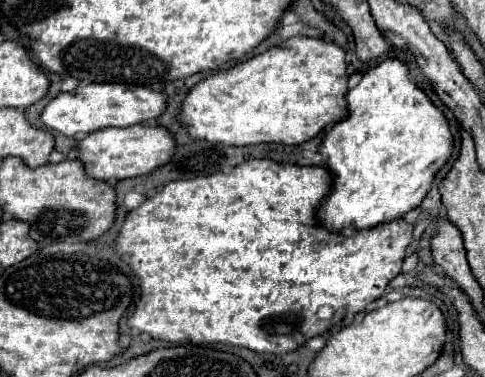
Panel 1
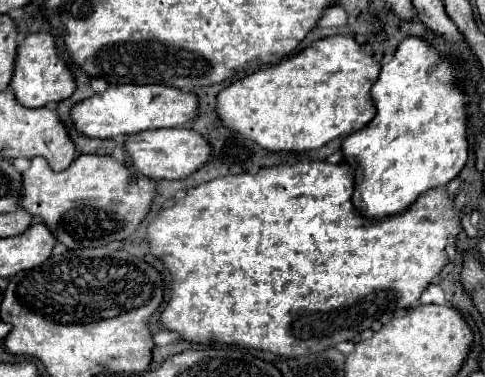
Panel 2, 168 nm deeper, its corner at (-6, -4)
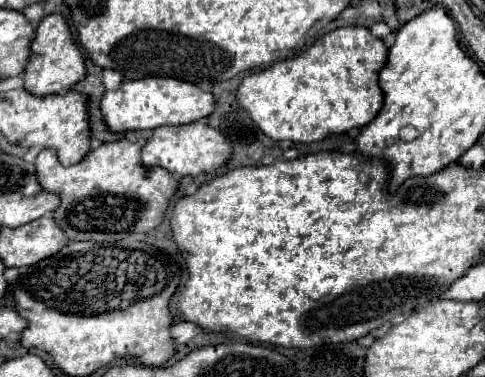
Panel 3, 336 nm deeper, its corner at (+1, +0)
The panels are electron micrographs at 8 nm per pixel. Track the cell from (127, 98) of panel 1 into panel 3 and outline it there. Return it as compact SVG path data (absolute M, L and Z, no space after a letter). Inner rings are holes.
M146 77L138 81L124 81L120 89L106 91L100 107L110 131L142 131L162 125L188 125L208 117L214 111L214 95L194 83L174 77Z

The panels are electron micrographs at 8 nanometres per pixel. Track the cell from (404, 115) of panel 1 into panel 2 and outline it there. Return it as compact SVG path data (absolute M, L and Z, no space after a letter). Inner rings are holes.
M407 37L397 47L393 59L381 67L379 79L371 87L371 97L375 103L375 117L363 129L345 137L341 153L345 162L354 169L355 184L353 205L367 219L381 219L405 211L419 199L423 191L431 191L453 181L467 161L467 97L459 87L451 85L453 69L441 63L439 51L435 51L427 41L417 37Z

